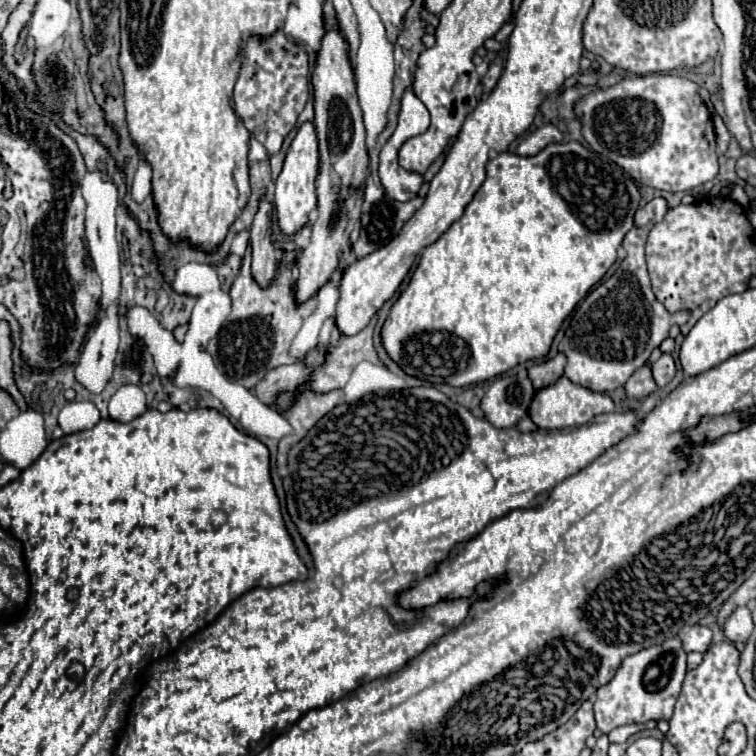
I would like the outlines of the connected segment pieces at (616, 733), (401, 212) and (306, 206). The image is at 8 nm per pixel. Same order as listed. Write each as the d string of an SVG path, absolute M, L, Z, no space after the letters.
M650 720L641 724L630 724L615 728L608 734L609 741L611 743L621 743L627 741L630 736L647 729L653 729L657 727L657 722Z
M383 197L379 203L375 203L371 211L361 217L361 233L353 243L355 255L361 259L387 245L421 205L421 197L415 197L407 203L395 203L393 199Z
M311 121L303 123L301 129L297 131L297 137L293 139L285 163L283 163L283 171L275 181L275 211L277 211L277 223L281 227L281 231L285 235L293 235L297 233L305 223L307 217L313 209L317 209L317 193L315 193L315 179L319 175L319 165L321 165L321 157L319 157L319 139L317 139L317 131L315 125Z

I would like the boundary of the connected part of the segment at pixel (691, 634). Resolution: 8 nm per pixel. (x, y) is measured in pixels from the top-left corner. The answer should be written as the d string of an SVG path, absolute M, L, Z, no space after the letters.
M693 625L689 629L685 629L681 633L681 643L683 643L683 649L689 653L689 651L701 651L705 653L709 643L711 643L711 629L709 627L701 627L701 625Z

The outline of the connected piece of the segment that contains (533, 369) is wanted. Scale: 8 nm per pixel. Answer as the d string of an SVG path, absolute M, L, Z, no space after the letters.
M557 355L545 363L537 363L537 365L531 365L529 367L529 379L533 381L533 387L535 391L543 389L543 387L549 387L551 383L555 383L561 375L563 375L563 369L565 369L565 355Z

